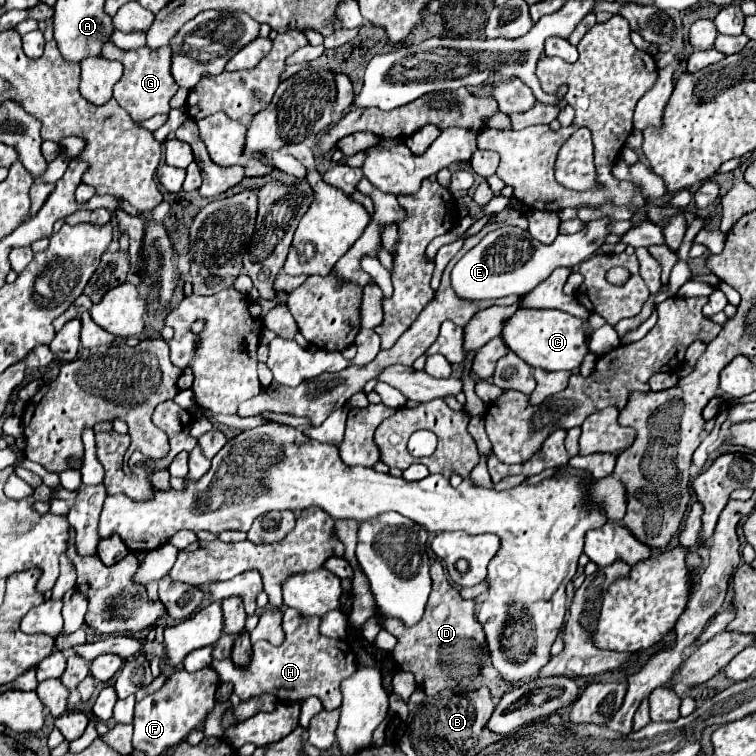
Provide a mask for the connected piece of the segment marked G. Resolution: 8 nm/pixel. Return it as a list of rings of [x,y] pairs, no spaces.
[[[104,41],[100,55],[106,59],[118,59],[124,65],[124,75],[114,85],[114,99],[134,121],[146,121],[152,115],[170,113],[168,103],[178,91],[178,85],[170,73],[170,47],[140,47],[136,51],[124,51],[118,49],[112,41]]]

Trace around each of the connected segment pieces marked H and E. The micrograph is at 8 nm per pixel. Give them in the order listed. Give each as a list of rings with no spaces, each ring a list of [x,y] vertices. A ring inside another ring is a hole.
[[[286,609],[282,619],[282,629],[286,639],[282,645],[274,647],[268,641],[258,641],[252,645],[252,661],[244,667],[234,665],[232,659],[212,661],[212,669],[216,669],[220,681],[232,683],[234,693],[246,701],[254,695],[272,693],[282,701],[304,701],[306,697],[314,695],[322,701],[324,709],[336,709],[342,703],[340,681],[354,673],[356,669],[356,655],[346,641],[330,639],[318,633],[320,617],[302,617],[296,609]]]
[[[600,217],[584,223],[584,227],[570,235],[558,235],[552,245],[542,245],[528,231],[520,227],[500,227],[490,231],[476,247],[472,247],[452,269],[452,287],[464,299],[498,299],[506,295],[526,295],[556,267],[576,269],[584,259],[592,257],[608,235],[610,217]]]

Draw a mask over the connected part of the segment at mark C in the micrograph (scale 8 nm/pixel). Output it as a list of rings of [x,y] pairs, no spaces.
[[[518,309],[504,321],[500,337],[504,345],[522,357],[530,367],[546,371],[576,371],[588,353],[584,321],[556,309]]]

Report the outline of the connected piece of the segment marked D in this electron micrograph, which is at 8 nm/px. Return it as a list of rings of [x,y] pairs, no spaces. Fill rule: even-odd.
[[[438,561],[430,565],[430,577],[432,593],[420,625],[406,627],[400,625],[400,621],[382,621],[382,627],[398,639],[392,651],[394,661],[402,671],[410,671],[416,677],[416,683],[426,691],[426,695],[434,697],[442,689],[462,691],[466,683],[470,683],[480,673],[480,667],[488,657],[484,649],[484,631],[474,615],[474,601],[460,597],[460,591],[448,583]]]

